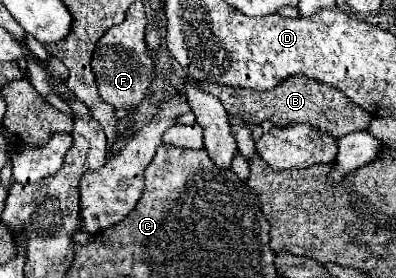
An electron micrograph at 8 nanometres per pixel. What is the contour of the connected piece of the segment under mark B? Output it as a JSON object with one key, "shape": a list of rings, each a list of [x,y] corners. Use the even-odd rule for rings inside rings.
{"shape":[[[292,76],[266,92],[242,90],[242,88],[220,86],[220,84],[202,84],[202,82],[200,82],[200,88],[204,92],[214,94],[222,102],[228,114],[242,116],[242,120],[246,120],[248,124],[250,122],[260,124],[264,120],[272,120],[274,126],[286,126],[292,122],[308,122],[316,126],[320,132],[354,132],[354,130],[366,130],[372,118],[358,104],[350,102],[348,96],[344,96],[338,88],[322,84],[308,76]]]}

